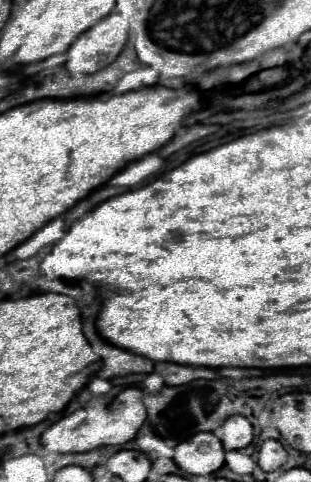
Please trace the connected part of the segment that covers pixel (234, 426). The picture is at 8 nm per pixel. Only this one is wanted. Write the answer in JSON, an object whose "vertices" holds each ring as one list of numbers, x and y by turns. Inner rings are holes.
{"vertices":[[231,415,221,425,221,443,229,449,243,449,253,441,253,429,251,423,243,415]]}

